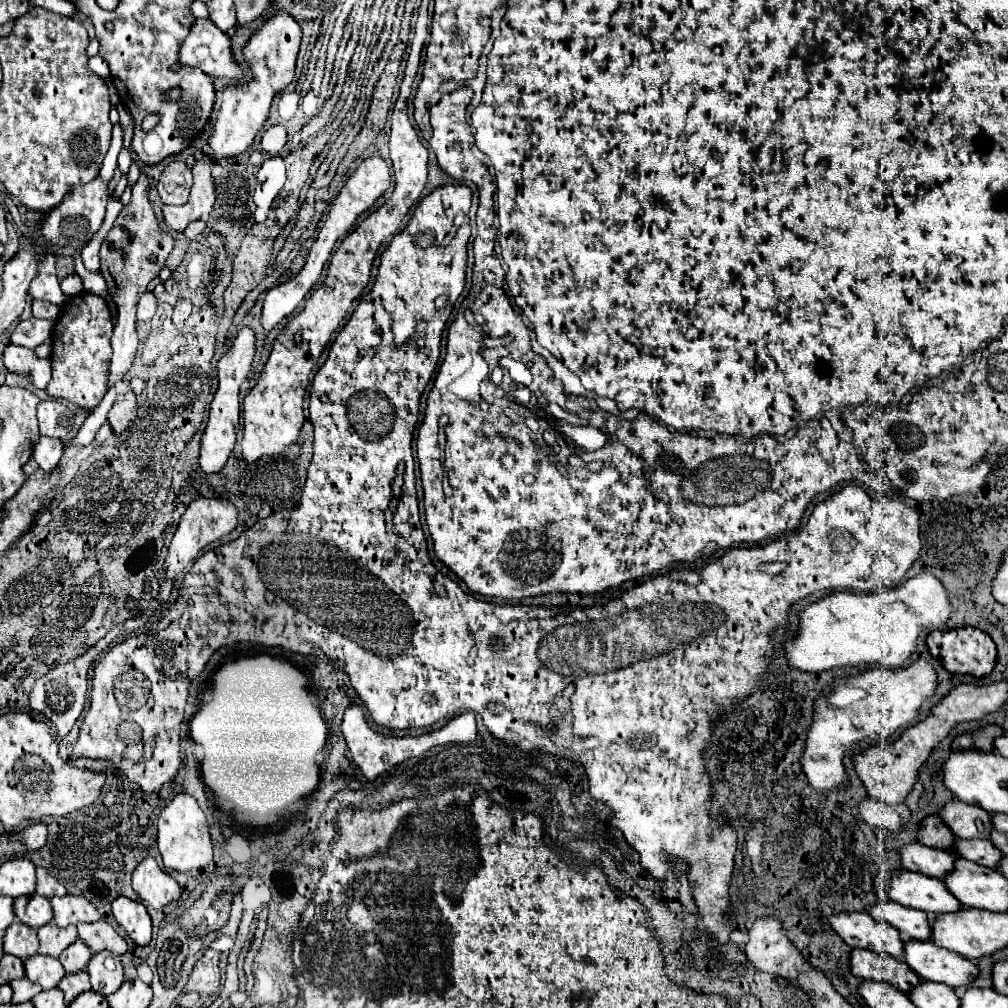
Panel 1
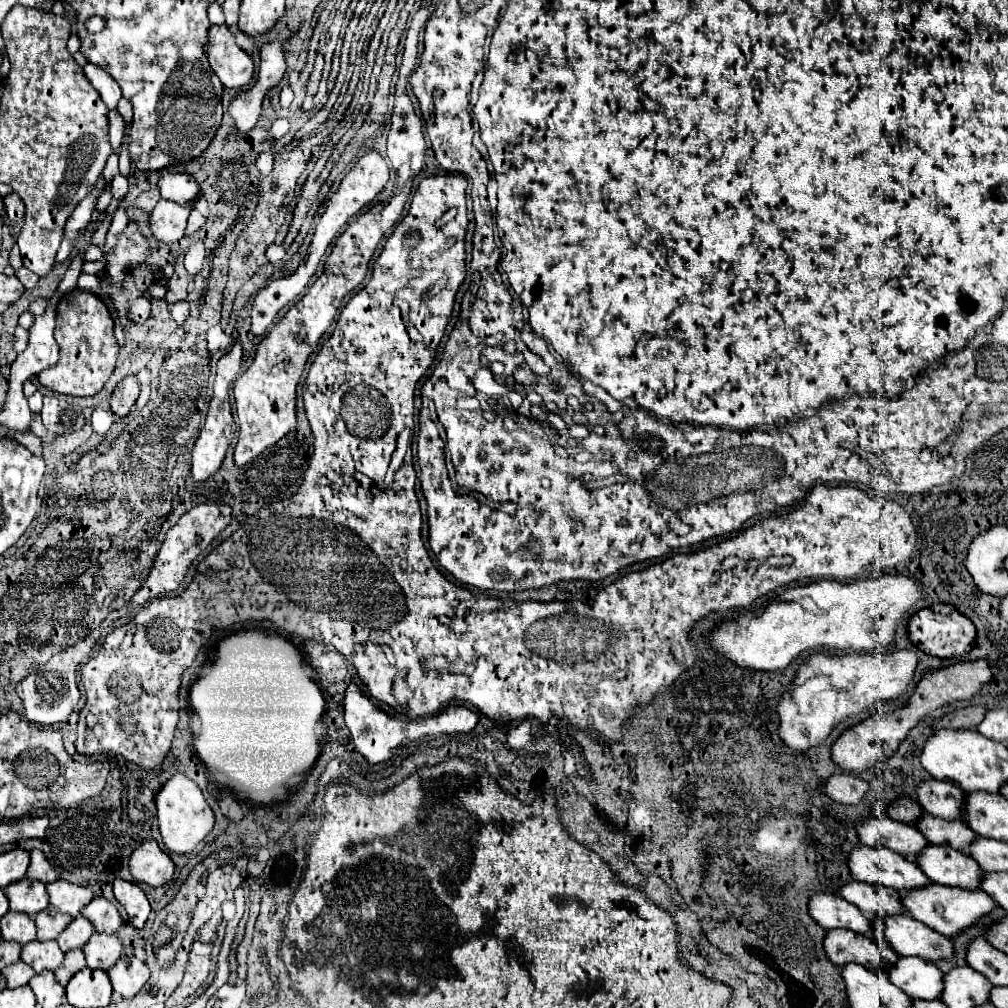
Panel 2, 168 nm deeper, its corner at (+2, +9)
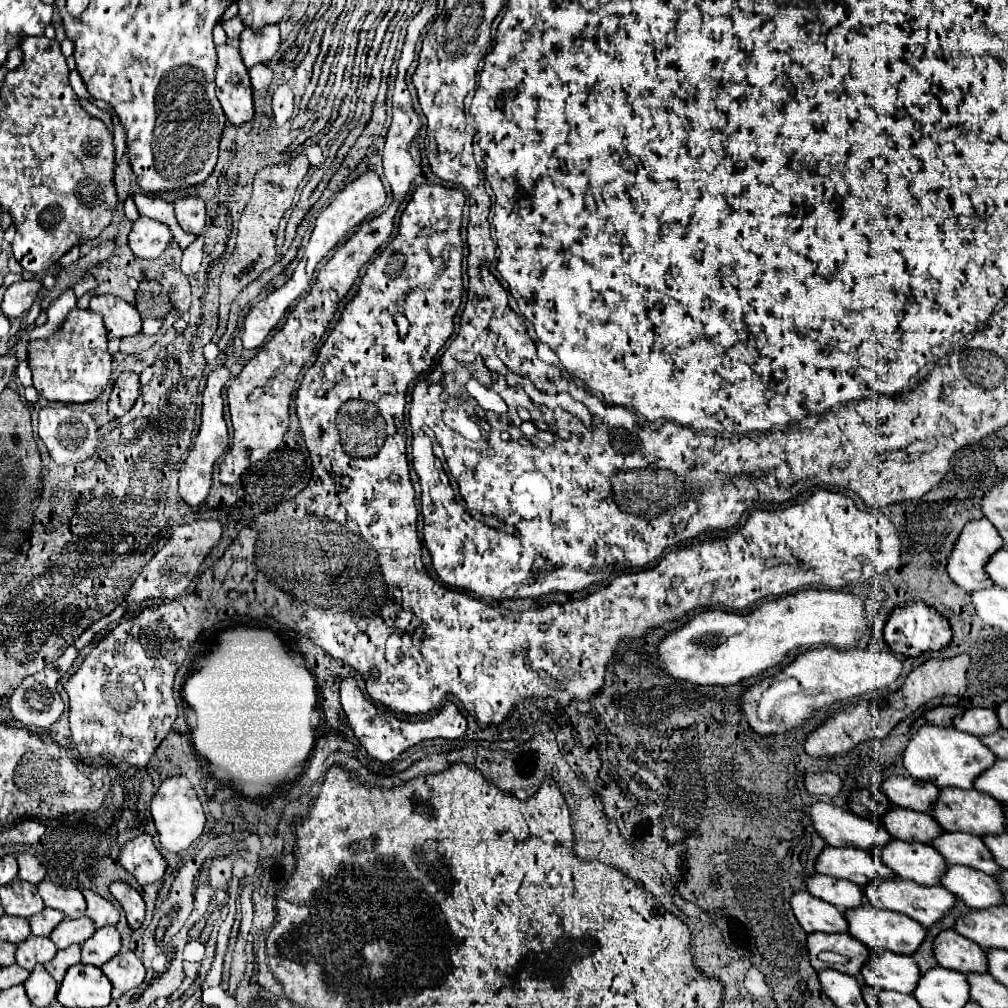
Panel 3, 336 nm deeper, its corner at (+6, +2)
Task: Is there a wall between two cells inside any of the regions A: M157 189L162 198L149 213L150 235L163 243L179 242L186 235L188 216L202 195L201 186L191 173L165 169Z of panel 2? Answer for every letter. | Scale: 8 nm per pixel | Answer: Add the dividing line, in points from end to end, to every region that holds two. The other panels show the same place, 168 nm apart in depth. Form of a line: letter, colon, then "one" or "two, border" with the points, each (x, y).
A: two, border (162, 198), (178, 203), (196, 200)

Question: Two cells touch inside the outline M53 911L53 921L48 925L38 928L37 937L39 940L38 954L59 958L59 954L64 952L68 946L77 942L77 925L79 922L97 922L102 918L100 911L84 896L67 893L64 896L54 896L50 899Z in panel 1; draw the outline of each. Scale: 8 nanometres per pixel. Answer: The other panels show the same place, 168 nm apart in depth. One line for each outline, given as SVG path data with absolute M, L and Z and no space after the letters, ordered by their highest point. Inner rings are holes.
M67 893L50 899L53 921L59 928L78 925L79 922L97 922L102 918L100 911L84 896Z
M54 921L49 922L48 925L42 926L38 928L37 937L39 940L38 954L47 955L59 958L59 954L64 952L68 946L72 945L72 943L77 942L78 933L77 933L77 925L70 925L66 928L59 928Z

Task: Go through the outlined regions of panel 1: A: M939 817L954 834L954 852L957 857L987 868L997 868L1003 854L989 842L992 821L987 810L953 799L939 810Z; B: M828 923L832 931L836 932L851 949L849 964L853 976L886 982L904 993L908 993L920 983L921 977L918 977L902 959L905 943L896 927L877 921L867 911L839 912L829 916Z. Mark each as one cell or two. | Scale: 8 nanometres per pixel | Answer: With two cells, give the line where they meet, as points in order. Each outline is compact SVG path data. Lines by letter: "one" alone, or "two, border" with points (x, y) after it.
A: two, border (955, 837), (972, 838), (988, 839)
B: two, border (851, 949), (862, 947), (889, 953), (896, 958), (901, 958)

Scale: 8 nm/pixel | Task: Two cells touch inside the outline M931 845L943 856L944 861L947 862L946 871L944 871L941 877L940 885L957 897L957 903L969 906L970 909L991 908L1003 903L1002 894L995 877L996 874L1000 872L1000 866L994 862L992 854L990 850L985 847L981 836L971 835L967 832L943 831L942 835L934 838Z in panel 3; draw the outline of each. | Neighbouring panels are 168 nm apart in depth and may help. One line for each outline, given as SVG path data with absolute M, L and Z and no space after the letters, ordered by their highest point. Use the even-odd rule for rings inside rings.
M943 831L942 835L934 838L931 845L943 856L947 865L964 865L990 876L996 876L1000 872L1000 866L994 862L981 836Z
M946 865L940 885L957 897L957 903L970 909L991 908L1003 903L995 876L964 865Z

